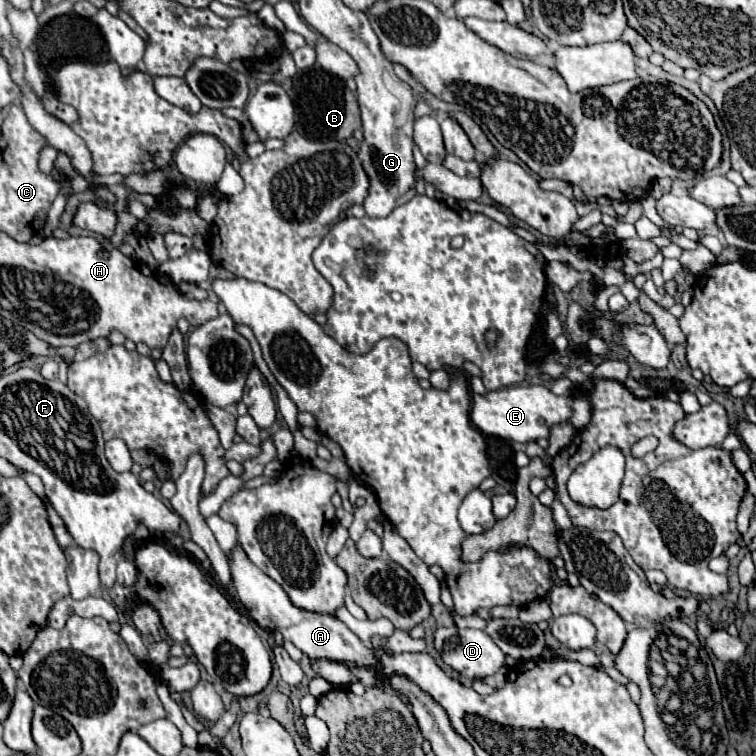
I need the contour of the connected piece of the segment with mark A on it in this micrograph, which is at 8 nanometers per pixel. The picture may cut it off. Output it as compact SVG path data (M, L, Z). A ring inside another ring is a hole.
M235 544L235 548L231 550L229 570L231 570L231 576L233 576L233 590L235 590L237 598L247 608L249 616L261 628L271 630L271 632L281 632L285 640L291 640L309 658L341 660L345 664L355 664L355 666L373 666L375 664L375 656L373 656L371 648L367 644L363 644L359 640L359 636L353 634L339 618L307 612L307 610L293 606L289 596L285 594L285 590L255 566L245 556L245 552L239 544Z

